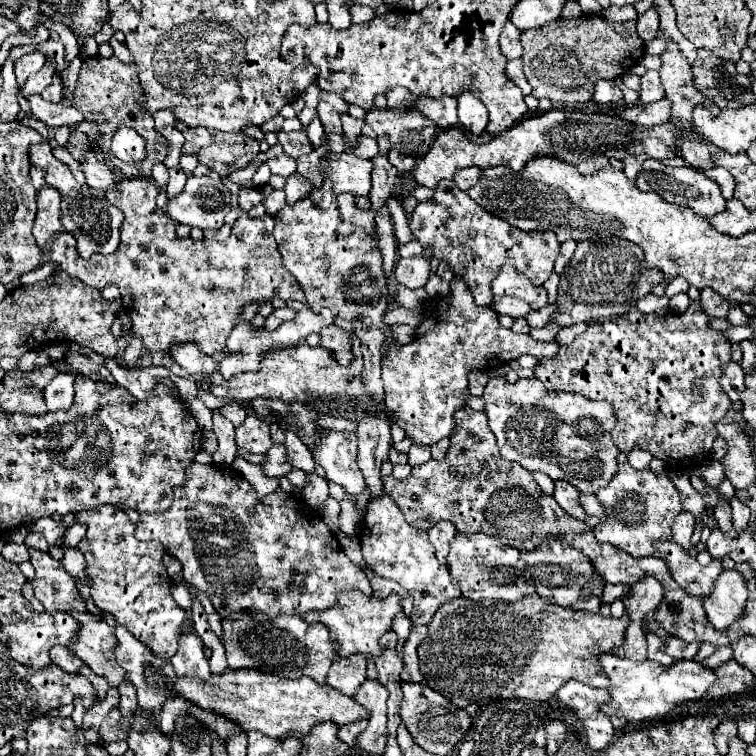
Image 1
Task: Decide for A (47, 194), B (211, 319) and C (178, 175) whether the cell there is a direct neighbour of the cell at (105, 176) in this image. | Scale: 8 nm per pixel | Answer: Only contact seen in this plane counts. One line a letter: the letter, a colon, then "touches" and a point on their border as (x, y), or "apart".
A: apart
B: touches (113, 187)
C: apart

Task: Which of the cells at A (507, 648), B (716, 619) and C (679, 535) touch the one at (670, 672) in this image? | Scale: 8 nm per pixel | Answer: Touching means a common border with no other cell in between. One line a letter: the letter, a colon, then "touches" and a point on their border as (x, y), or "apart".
A: touches (602, 670)
B: apart
C: apart

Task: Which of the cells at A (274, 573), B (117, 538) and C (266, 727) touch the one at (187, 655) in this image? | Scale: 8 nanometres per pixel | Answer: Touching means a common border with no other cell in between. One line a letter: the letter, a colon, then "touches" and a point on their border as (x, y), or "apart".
A: apart
B: touches (176, 648)
C: touches (194, 678)

